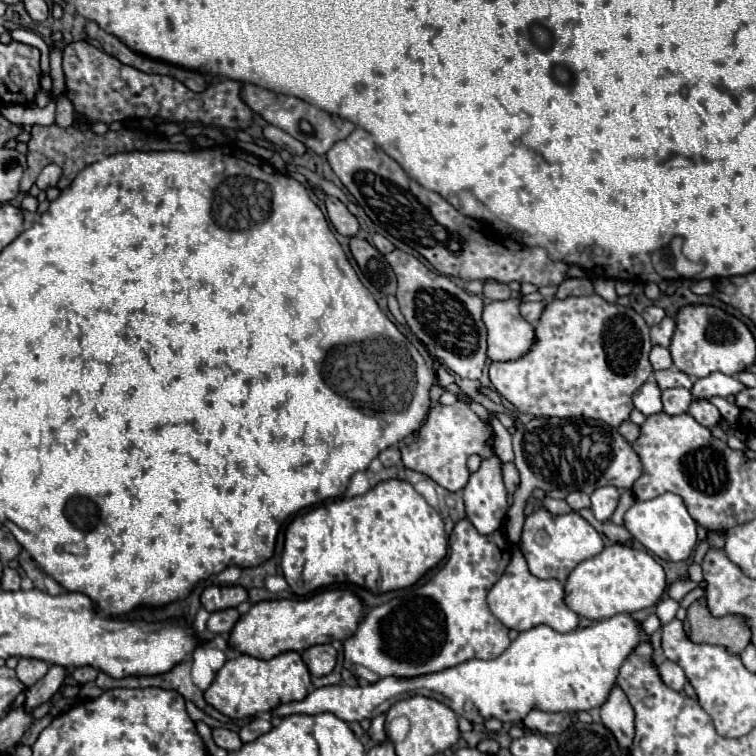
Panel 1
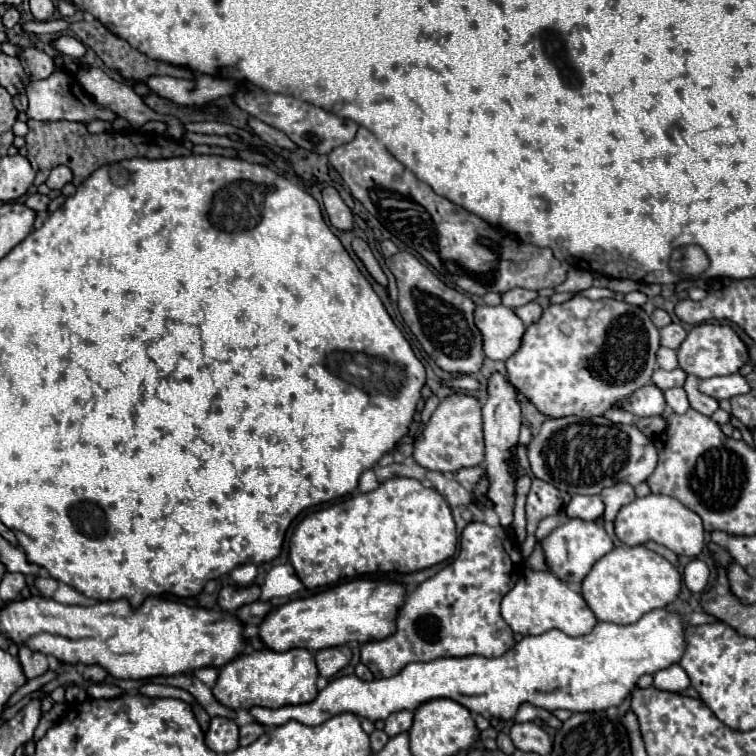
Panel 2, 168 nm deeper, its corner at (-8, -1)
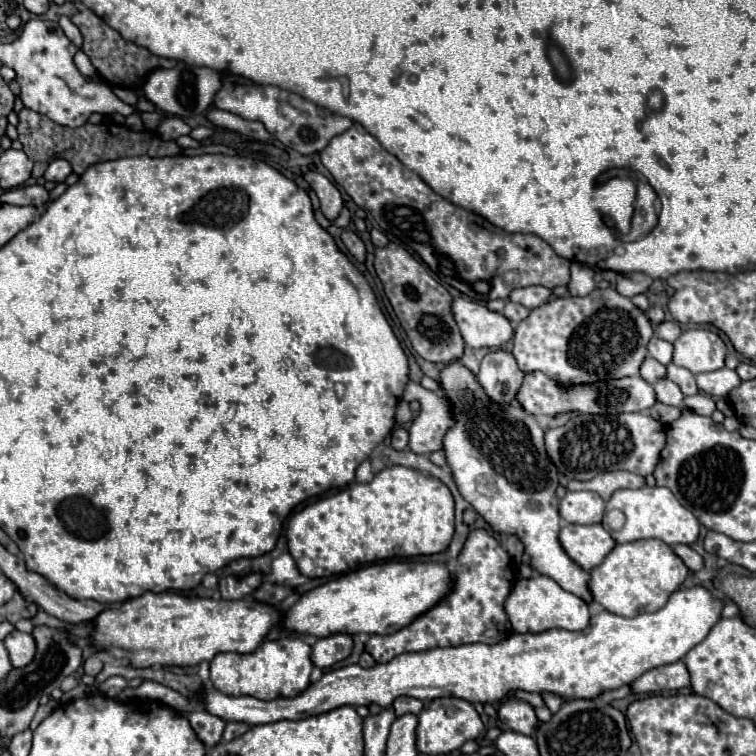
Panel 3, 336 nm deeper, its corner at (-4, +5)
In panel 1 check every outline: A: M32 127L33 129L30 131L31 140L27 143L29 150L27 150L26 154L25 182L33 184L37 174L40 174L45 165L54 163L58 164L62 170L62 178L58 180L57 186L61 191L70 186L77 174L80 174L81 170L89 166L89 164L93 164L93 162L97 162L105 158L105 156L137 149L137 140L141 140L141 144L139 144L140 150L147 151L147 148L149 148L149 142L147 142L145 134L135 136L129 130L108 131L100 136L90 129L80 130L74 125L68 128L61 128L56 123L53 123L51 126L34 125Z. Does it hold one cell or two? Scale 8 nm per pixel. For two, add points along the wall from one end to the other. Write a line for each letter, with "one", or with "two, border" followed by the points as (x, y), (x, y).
A: one

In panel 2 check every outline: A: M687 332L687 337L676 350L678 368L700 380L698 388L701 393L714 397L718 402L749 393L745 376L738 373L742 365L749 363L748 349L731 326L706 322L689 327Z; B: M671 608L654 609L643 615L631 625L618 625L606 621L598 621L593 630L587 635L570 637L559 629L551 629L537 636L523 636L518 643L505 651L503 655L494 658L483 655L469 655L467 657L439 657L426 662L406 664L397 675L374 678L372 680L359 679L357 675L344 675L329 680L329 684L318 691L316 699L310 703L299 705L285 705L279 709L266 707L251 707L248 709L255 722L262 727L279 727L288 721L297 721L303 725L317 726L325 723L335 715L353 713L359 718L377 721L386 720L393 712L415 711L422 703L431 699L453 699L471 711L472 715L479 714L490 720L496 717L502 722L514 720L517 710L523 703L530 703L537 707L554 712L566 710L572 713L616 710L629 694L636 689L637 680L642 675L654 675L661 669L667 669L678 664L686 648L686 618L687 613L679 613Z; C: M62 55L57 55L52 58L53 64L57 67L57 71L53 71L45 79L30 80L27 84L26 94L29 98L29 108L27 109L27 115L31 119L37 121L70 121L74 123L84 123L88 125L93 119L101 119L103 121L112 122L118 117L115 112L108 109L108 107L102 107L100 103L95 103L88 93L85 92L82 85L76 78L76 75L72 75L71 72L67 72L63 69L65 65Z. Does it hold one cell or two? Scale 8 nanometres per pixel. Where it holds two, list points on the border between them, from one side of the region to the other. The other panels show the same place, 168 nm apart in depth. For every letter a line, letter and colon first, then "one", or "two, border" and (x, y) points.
A: two, border (737, 373), (716, 375), (700, 380)
B: one
C: one

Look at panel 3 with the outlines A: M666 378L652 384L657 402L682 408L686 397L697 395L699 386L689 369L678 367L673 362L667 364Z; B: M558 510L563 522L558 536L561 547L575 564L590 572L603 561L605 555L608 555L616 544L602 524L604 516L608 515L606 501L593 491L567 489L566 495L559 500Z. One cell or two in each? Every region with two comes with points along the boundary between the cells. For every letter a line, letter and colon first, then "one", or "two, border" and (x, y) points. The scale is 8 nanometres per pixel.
A: two, border (665, 378), (669, 378), (686, 396)
B: two, border (563, 523), (582, 524), (601, 524)

